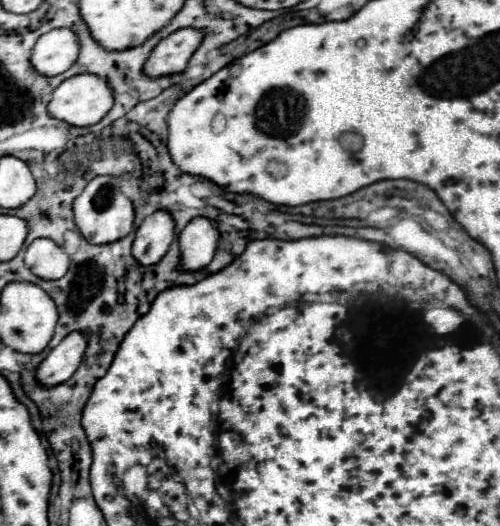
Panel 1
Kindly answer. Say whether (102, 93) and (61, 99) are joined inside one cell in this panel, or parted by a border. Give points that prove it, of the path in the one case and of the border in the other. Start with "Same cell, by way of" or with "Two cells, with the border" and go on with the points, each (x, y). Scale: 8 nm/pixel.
Same cell, by way of (74, 97)

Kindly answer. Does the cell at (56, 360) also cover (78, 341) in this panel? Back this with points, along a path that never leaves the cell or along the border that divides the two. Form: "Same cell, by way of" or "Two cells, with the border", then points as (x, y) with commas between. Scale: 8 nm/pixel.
Same cell, by way of (60, 356)

